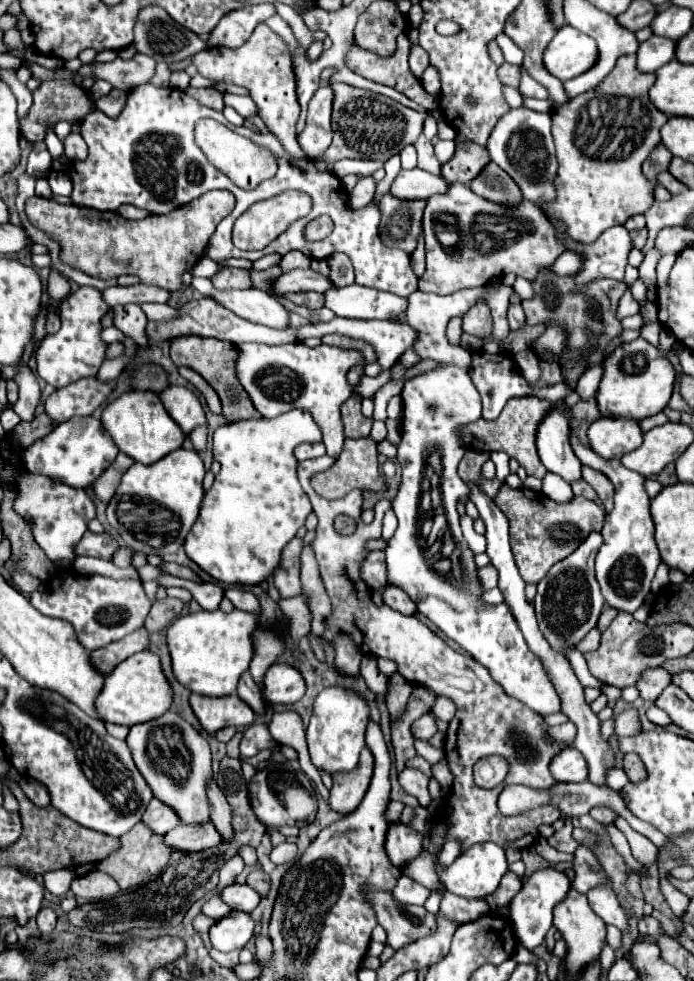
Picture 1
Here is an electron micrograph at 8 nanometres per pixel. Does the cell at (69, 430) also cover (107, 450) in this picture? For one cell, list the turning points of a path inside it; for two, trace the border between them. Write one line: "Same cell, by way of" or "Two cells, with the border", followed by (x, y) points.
Same cell, by way of (84, 442)

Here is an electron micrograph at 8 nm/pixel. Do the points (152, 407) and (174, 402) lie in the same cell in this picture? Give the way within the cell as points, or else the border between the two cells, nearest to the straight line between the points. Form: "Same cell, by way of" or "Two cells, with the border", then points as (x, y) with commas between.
Two cells, with the border (159, 394), (166, 411), (177, 423), (177, 426), (182, 429), (185, 436)

